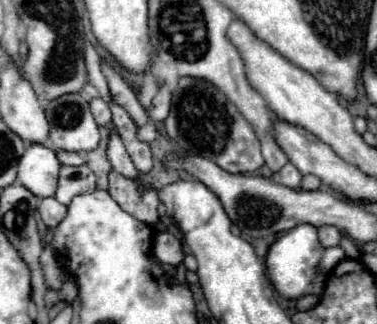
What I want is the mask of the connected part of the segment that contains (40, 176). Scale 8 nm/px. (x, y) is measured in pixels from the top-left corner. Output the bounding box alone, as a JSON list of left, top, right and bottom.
[17,145,61,199]

